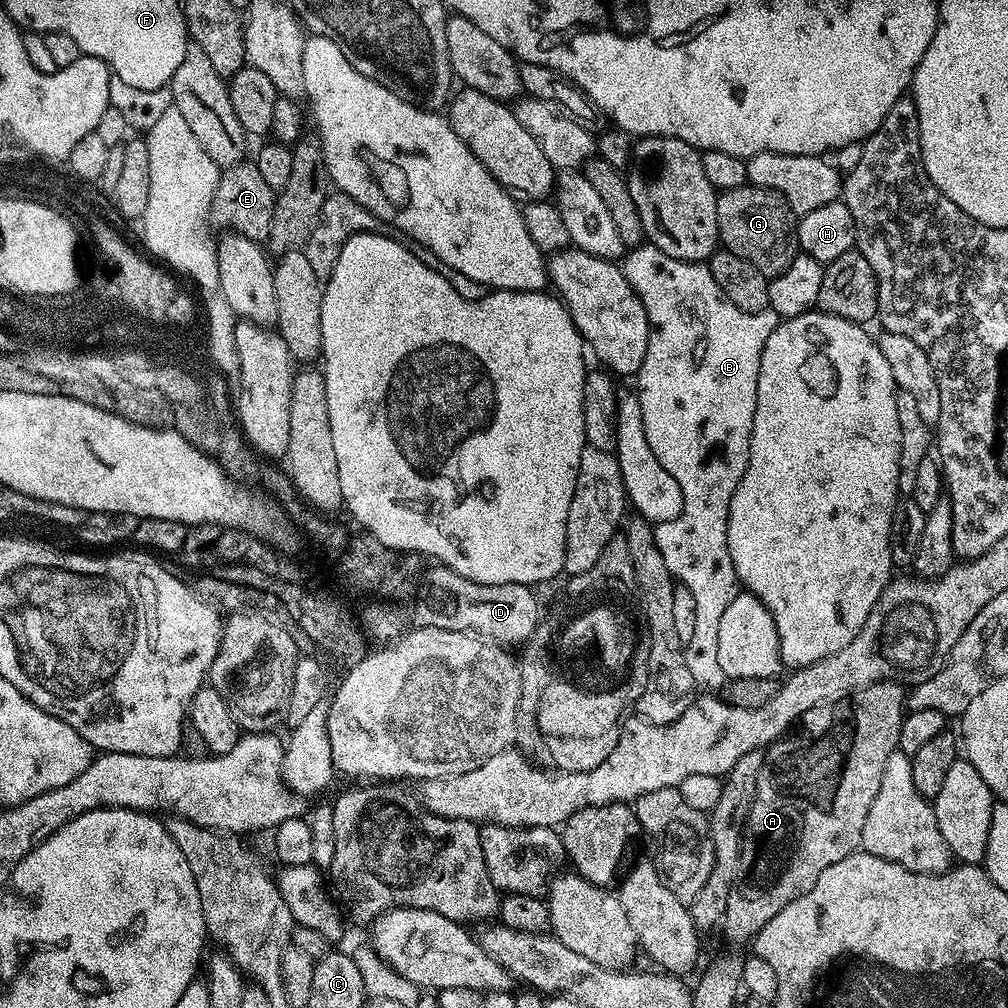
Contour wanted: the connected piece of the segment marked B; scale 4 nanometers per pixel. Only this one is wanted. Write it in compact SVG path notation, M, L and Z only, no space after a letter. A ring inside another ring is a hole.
M647 242L638 245L636 248L629 248L622 257L622 267L626 282L638 294L642 306L646 310L648 319L648 345L646 346L646 358L642 362L640 371L634 377L634 395L642 406L642 426L646 430L646 442L650 442L650 450L654 450L654 458L678 482L682 490L682 514L670 522L662 522L655 525L656 545L662 552L662 562L666 562L666 570L674 577L677 585L683 586L694 594L694 635L690 637L690 642L684 646L684 657L686 658L686 667L690 670L690 678L694 678L697 689L705 693L712 694L717 690L723 689L726 684L726 677L722 666L718 663L718 626L722 622L722 614L726 614L726 606L734 602L738 591L738 581L734 562L730 562L730 550L726 542L726 522L730 514L730 502L734 498L734 490L738 490L738 482L742 482L742 474L746 474L748 465L748 455L750 454L750 434L754 426L754 410L758 406L758 366L762 362L762 346L766 346L766 338L774 334L774 330L779 326L782 317L780 317L773 308L764 308L761 312L743 312L718 290L718 282L714 282L714 274L710 274L707 263L693 262L691 260L679 260L670 258L670 254L662 254L654 245Z

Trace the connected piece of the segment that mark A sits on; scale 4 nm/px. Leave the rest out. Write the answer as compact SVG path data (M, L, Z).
M891 680L881 684L871 684L869 688L854 692L844 700L831 705L830 712L836 715L836 728L822 733L809 748L788 752L785 756L778 757L773 764L772 761L765 762L760 767L754 802L748 811L748 817L744 820L742 829L740 869L736 875L736 881L732 883L730 898L726 898L726 914L722 921L724 936L732 944L745 943L744 945L747 945L758 934L758 930L762 930L762 926L766 926L766 922L770 922L770 918L774 918L774 914L778 914L778 910L786 910L786 906L790 906L790 902L794 902L794 898L805 896L810 890L810 886L814 886L814 882L818 882L818 874L822 874L822 870L834 866L834 862L842 862L842 858L846 858L860 848L862 826L866 826L866 814L870 814L870 802L874 802L874 794L878 794L878 786L882 786L882 770L886 770L886 762L890 758L890 754L900 747L900 731L906 715L905 685L897 684Z

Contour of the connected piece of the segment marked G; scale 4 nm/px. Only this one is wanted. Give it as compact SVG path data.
M745 186L726 190L716 197L718 206L718 230L720 244L738 258L746 258L762 274L769 278L782 274L790 262L800 252L800 243L796 237L797 217L787 202L777 192L768 188Z

